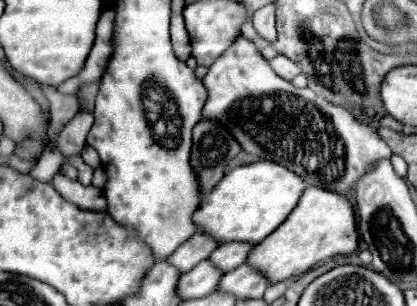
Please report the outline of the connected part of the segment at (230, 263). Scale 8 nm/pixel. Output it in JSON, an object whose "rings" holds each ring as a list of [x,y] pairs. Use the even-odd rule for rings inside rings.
{"rings":[[[222,242],[220,248],[214,250],[214,256],[210,256],[210,260],[214,260],[214,264],[218,264],[224,272],[230,272],[246,262],[254,246],[256,244],[246,244],[246,242]]]}

